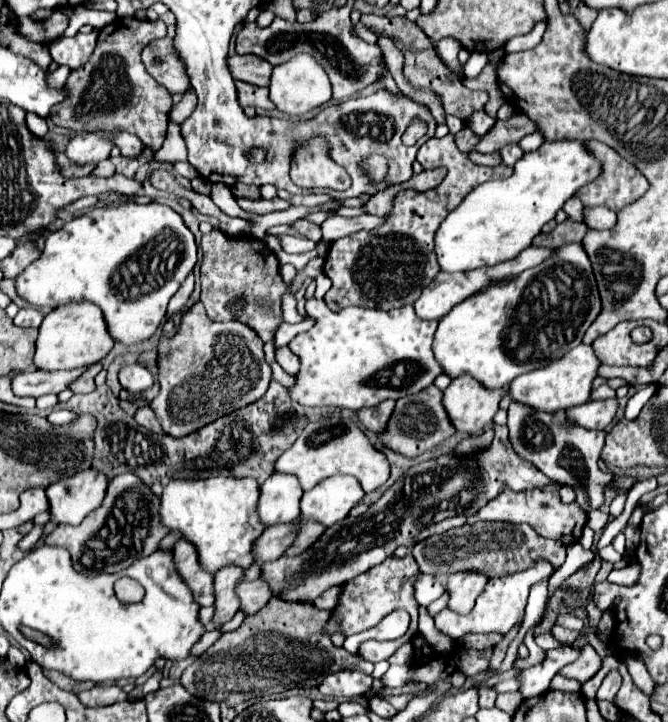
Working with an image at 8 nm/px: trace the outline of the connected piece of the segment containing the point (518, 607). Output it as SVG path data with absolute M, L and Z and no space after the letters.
M536 560L530 568L526 568L522 572L514 572L514 574L502 576L502 578L490 578L484 592L478 596L472 612L462 616L462 614L452 612L450 608L444 608L434 616L436 630L442 632L444 636L452 638L452 642L460 642L462 636L466 636L466 634L488 634L488 632L506 634L514 626L522 624L524 608L526 608L526 600L528 600L528 592L532 588L532 584L550 574L552 574L552 564L548 560Z

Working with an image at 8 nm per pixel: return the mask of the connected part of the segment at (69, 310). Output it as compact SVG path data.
M90 302L68 304L54 308L40 324L40 336L36 342L34 364L40 370L74 370L80 366L90 366L100 362L114 346L114 340L108 336L106 320L102 310Z

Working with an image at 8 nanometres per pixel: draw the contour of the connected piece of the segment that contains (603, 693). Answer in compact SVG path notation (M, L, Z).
M614 670L614 672L610 672L610 674L604 678L602 686L598 688L596 698L600 698L600 700L608 700L608 702L614 702L614 696L616 696L618 688L620 688L620 674Z

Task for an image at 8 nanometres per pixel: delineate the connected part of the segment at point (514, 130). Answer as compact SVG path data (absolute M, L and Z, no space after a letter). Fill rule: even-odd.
M514 112L508 120L496 120L496 124L490 128L486 136L480 138L480 142L474 146L476 152L490 154L502 150L510 142L520 142L526 134L536 132L536 124L522 112Z

